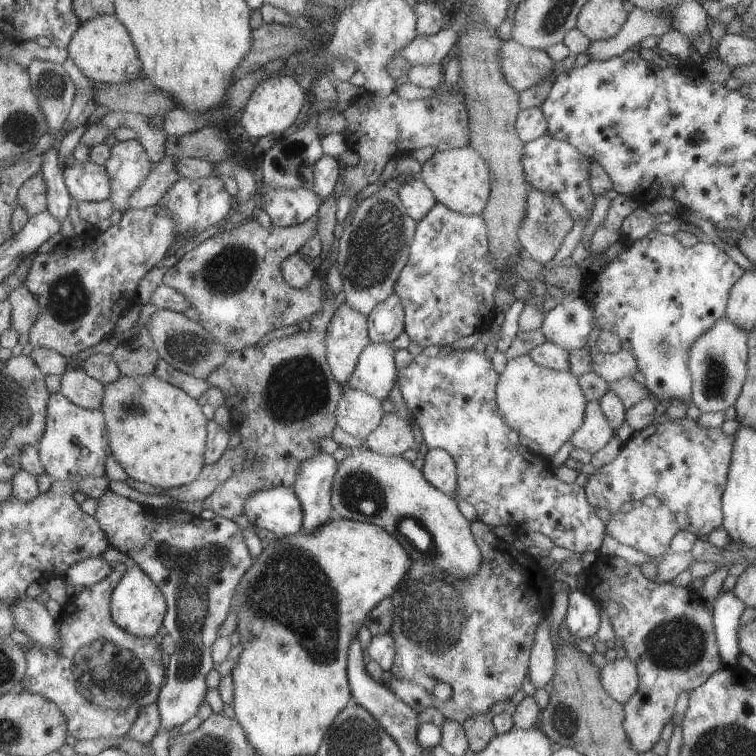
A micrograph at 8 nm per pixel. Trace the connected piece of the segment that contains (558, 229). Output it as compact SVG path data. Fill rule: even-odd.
M531 189L527 196L526 216L518 228L520 246L536 262L544 265L556 256L564 237L572 230L573 223L572 216L566 212L564 204L558 202L555 196L548 196L544 192Z

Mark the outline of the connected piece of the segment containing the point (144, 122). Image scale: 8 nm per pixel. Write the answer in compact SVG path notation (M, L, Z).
M110 111L99 124L104 124L104 126L109 126L114 130L119 126L132 128L137 133L137 139L142 143L144 150L155 166L166 155L168 134L164 128L160 130L156 126L153 127L149 120L150 117L138 113Z

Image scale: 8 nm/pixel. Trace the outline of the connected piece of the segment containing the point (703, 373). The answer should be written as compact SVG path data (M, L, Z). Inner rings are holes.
M726 315L702 334L690 348L689 370L692 377L692 403L705 412L722 412L736 404L747 377L748 334L734 326Z

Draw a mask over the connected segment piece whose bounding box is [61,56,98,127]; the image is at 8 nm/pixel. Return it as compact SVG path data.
M69 56L61 65L68 72L68 76L72 78L72 82L75 84L75 97L67 120L76 127L82 126L82 124L87 125L90 114L98 106L96 100L94 100L94 84L96 82L84 76L80 72L80 68L74 64L74 60Z

